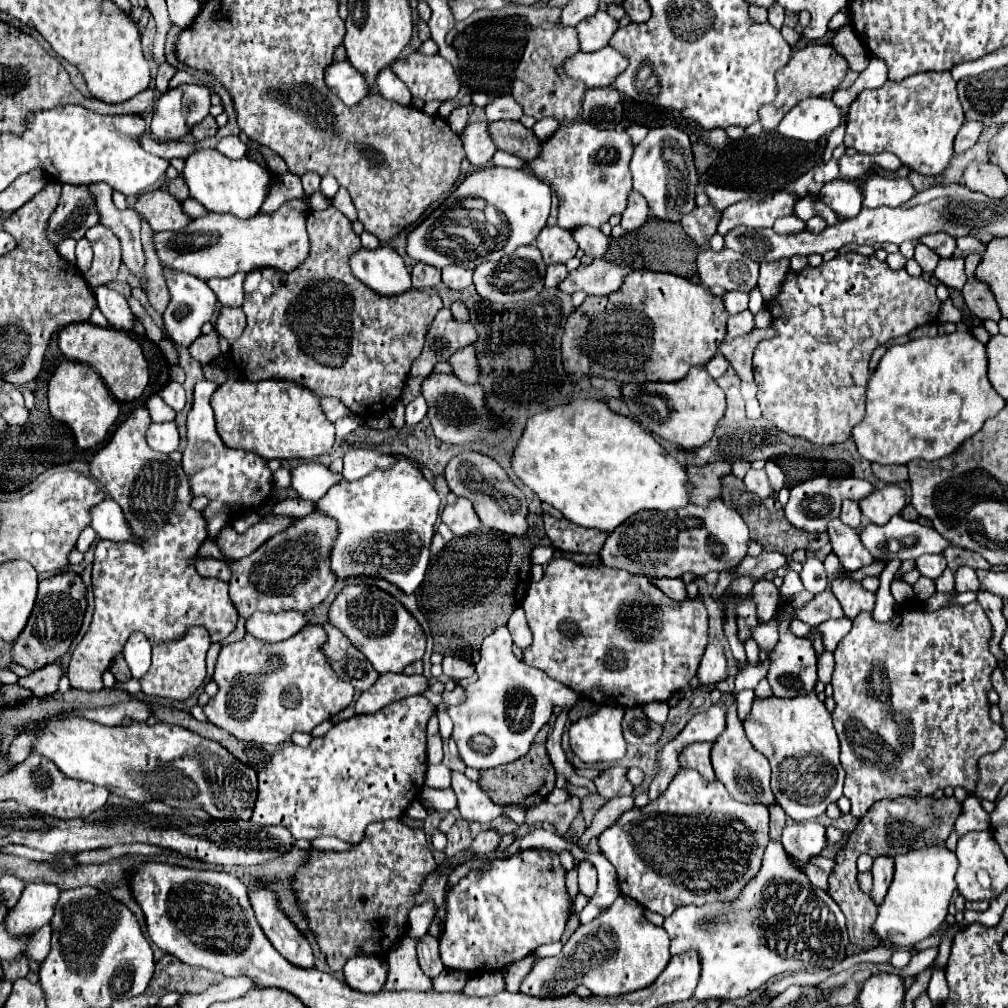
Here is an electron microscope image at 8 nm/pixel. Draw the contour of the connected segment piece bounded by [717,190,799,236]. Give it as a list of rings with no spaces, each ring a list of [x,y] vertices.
[[[785,190],[769,194],[763,200],[751,200],[751,198],[741,200],[723,210],[717,232],[721,236],[725,236],[727,232],[731,232],[737,226],[771,228],[777,218],[793,216],[793,208],[795,208],[797,200],[799,200],[799,196],[789,194]]]

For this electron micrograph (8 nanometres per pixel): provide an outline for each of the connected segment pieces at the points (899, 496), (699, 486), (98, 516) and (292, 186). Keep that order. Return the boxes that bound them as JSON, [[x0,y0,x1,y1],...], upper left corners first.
[[859,484,907,526],[687,462,731,506],[91,498,135,542],[261,172,303,212]]

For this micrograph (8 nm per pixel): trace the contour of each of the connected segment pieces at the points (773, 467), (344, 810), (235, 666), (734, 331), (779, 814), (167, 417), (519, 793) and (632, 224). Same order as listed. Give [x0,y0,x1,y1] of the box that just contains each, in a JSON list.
[[765,460,785,492],[251,696,433,844],[205,624,355,746],[727,310,755,338],[769,802,787,840],[147,394,175,422],[479,726,555,806],[621,192,649,232]]

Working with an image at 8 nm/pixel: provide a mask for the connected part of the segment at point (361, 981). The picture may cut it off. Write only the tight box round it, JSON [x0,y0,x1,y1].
[343,954,387,992]

